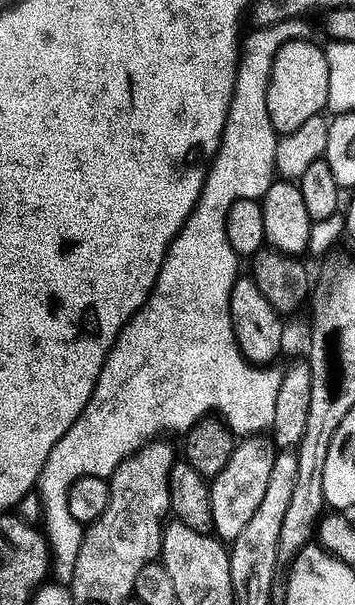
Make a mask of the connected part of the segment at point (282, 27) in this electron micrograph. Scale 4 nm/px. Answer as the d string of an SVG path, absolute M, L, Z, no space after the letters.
M304 20L280 22L277 26L258 28L254 37L244 42L241 69L237 72L237 86L229 108L229 122L221 140L221 150L209 171L203 195L191 219L169 248L157 287L144 309L140 309L121 332L105 366L89 405L79 419L55 443L55 451L47 455L43 471L37 480L36 496L43 514L43 532L49 538L53 555L53 569L58 582L69 583L78 562L80 547L84 542L86 526L80 525L71 515L69 492L85 477L110 479L116 475L126 460L141 449L154 444L164 433L187 435L206 420L209 413L218 413L220 420L237 435L261 435L264 429L273 429L276 403L279 400L283 373L277 367L258 367L241 354L231 319L231 291L239 276L239 258L227 237L228 213L240 200L260 202L278 180L277 142L279 134L271 123L267 107L267 91L271 87L271 75L279 51L287 43L303 41L310 36Z

